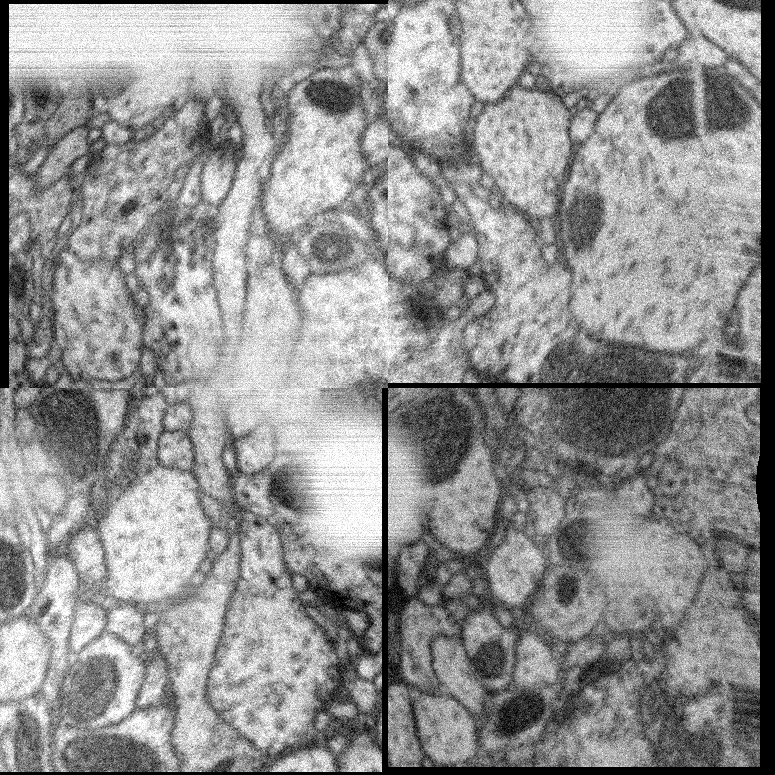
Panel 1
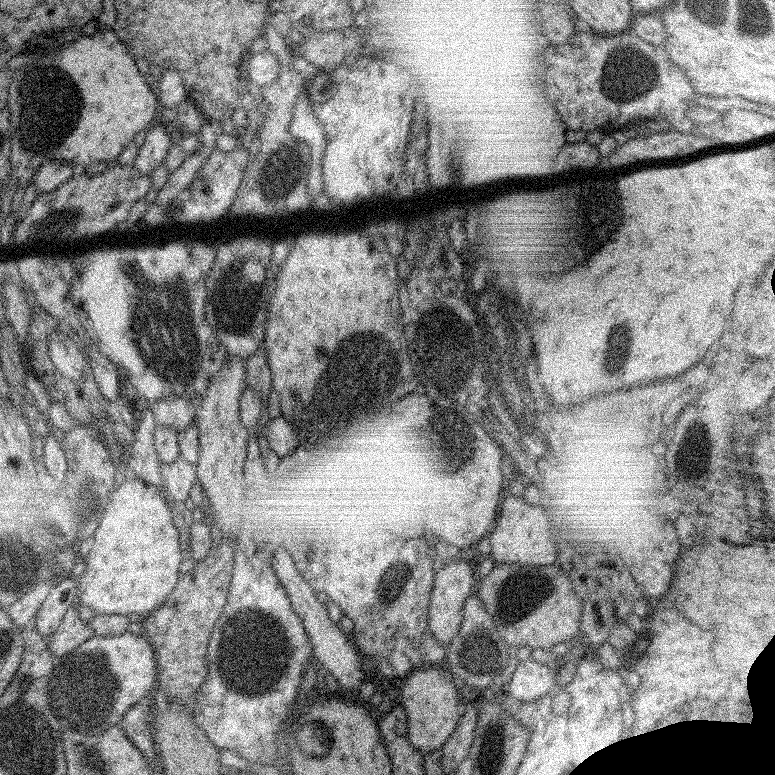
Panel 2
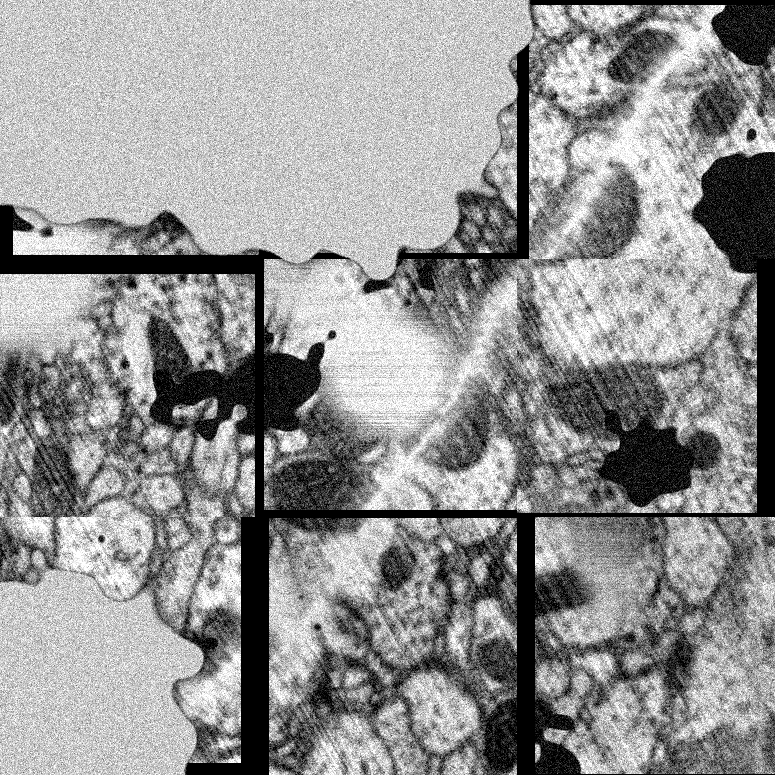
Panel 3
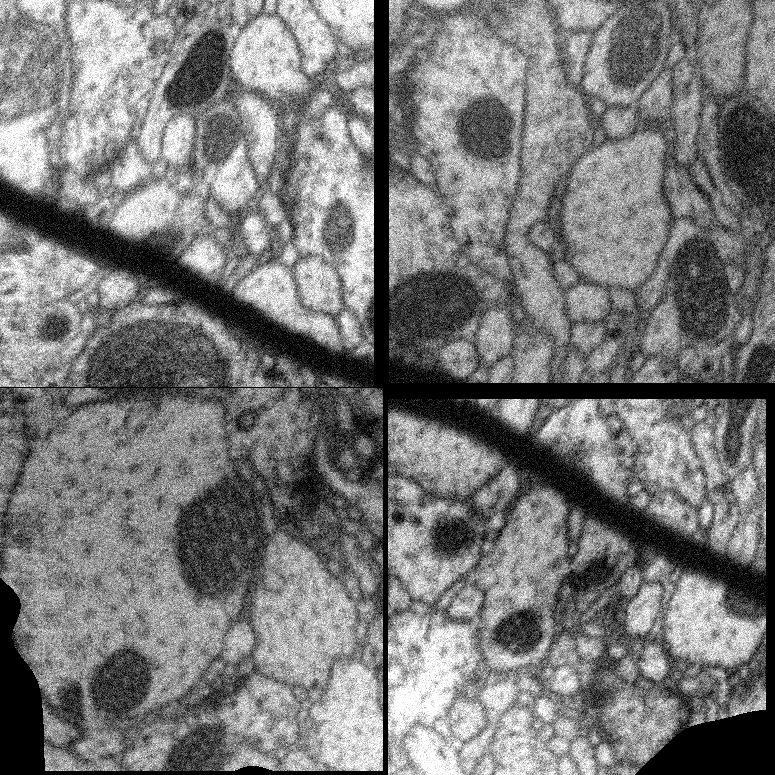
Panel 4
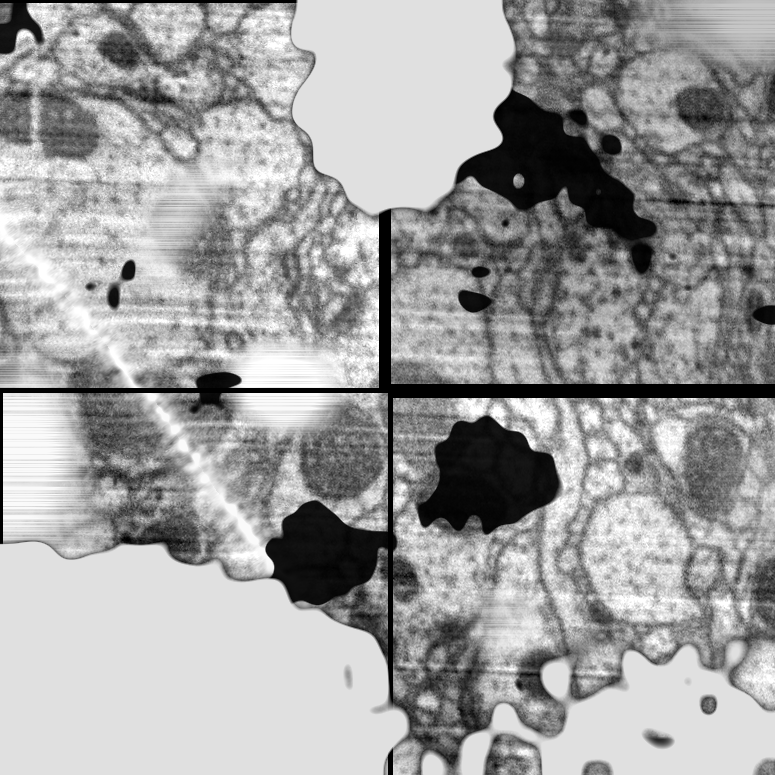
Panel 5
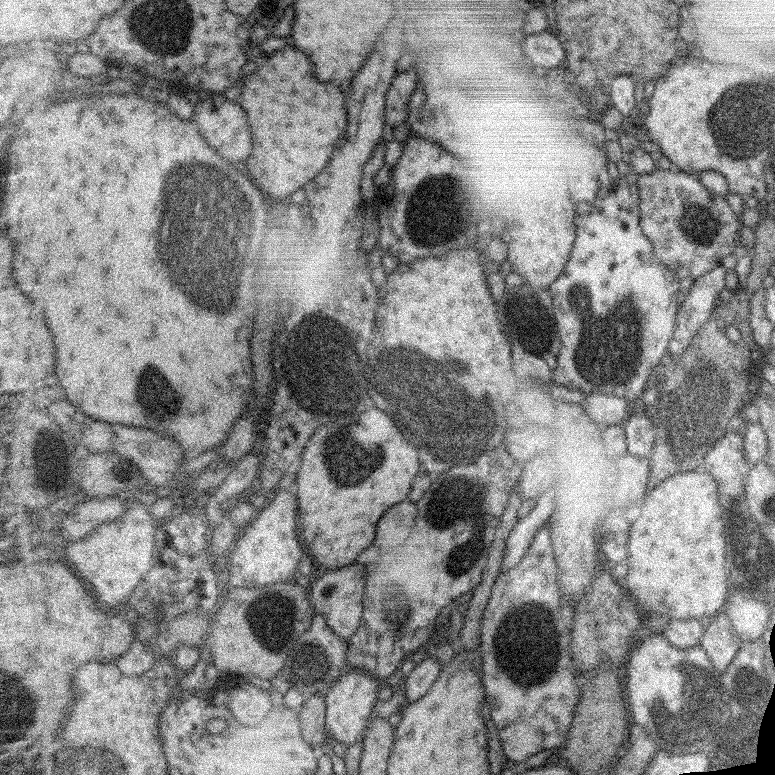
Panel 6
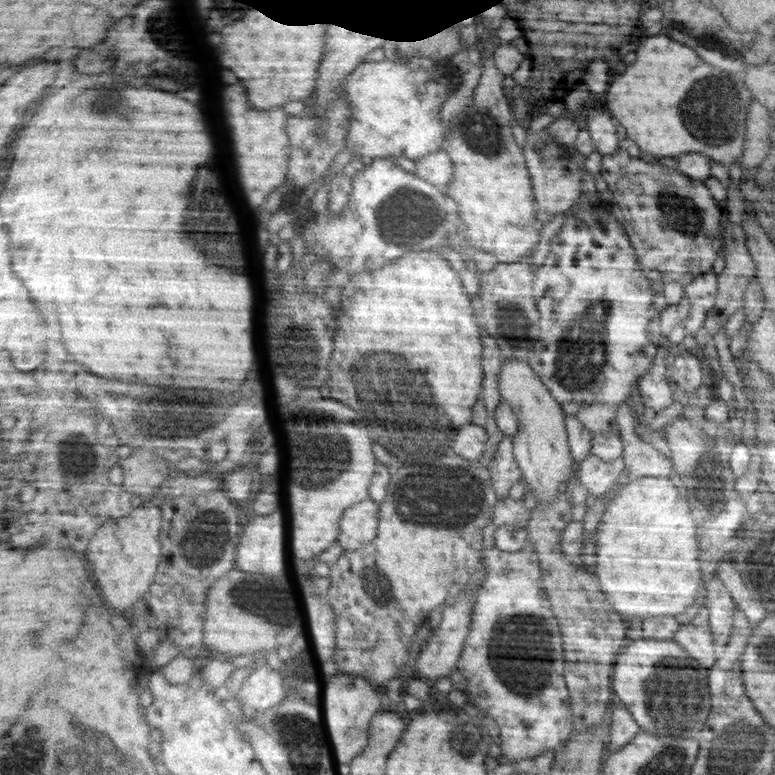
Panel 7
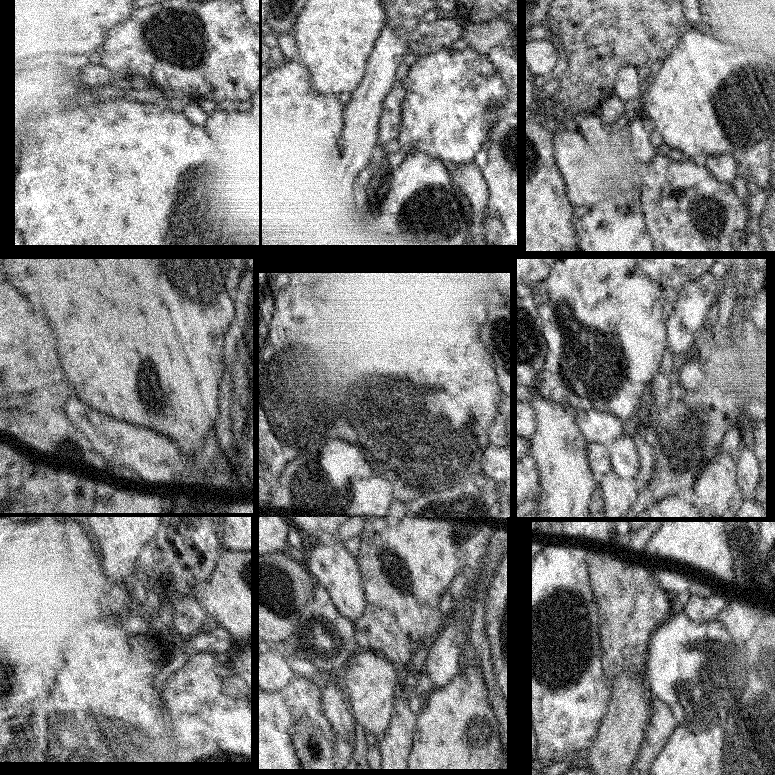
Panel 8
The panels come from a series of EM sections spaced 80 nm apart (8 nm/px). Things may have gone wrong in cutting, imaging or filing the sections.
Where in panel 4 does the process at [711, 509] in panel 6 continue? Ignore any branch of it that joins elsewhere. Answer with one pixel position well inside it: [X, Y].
[613, 217]

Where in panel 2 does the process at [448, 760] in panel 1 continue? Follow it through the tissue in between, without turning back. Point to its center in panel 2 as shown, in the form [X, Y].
[434, 705]

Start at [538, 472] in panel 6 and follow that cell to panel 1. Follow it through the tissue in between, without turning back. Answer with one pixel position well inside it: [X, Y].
[253, 455]

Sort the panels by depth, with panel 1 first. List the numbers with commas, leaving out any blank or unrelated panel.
1, 5, 4, 3, 7, 2, 8, 6

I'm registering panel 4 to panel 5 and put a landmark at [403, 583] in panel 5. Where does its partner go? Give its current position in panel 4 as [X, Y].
[340, 234]

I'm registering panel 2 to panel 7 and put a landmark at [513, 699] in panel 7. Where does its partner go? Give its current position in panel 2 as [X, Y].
[268, 699]

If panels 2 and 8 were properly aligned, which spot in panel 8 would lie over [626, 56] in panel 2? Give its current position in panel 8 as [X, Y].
[173, 21]

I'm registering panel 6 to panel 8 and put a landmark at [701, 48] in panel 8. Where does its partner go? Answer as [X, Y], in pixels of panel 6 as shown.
[691, 66]

